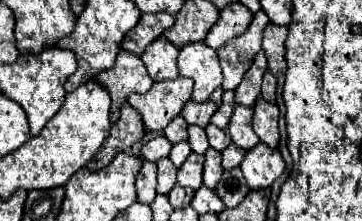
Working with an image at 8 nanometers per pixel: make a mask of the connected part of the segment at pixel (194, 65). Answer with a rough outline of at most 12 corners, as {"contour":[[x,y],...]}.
{"contour":[[185,44],[179,74],[195,82],[193,100],[207,102],[221,86],[217,52]]}

